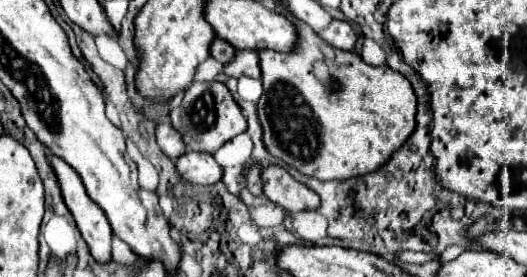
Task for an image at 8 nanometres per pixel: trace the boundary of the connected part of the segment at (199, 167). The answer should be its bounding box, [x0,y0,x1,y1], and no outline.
[176,150,222,186]

